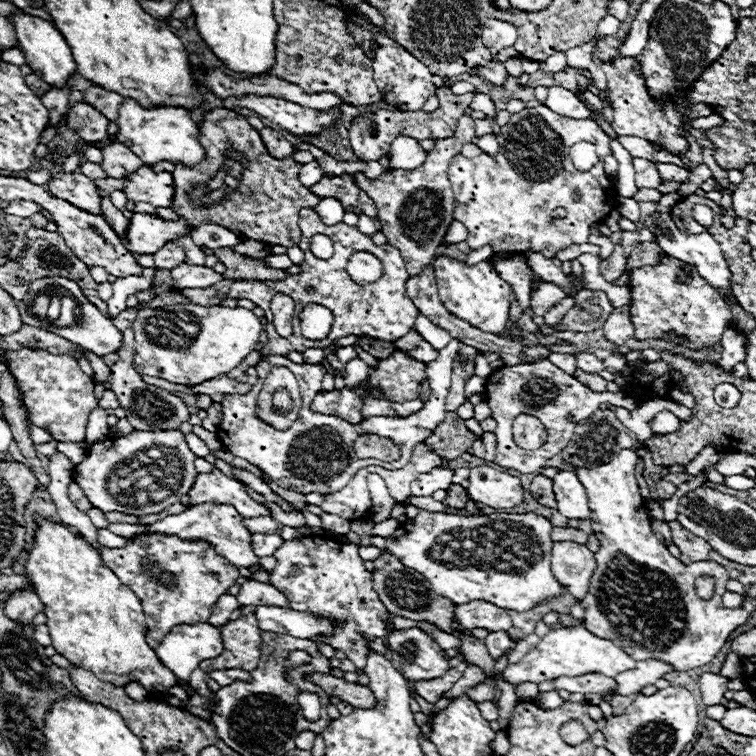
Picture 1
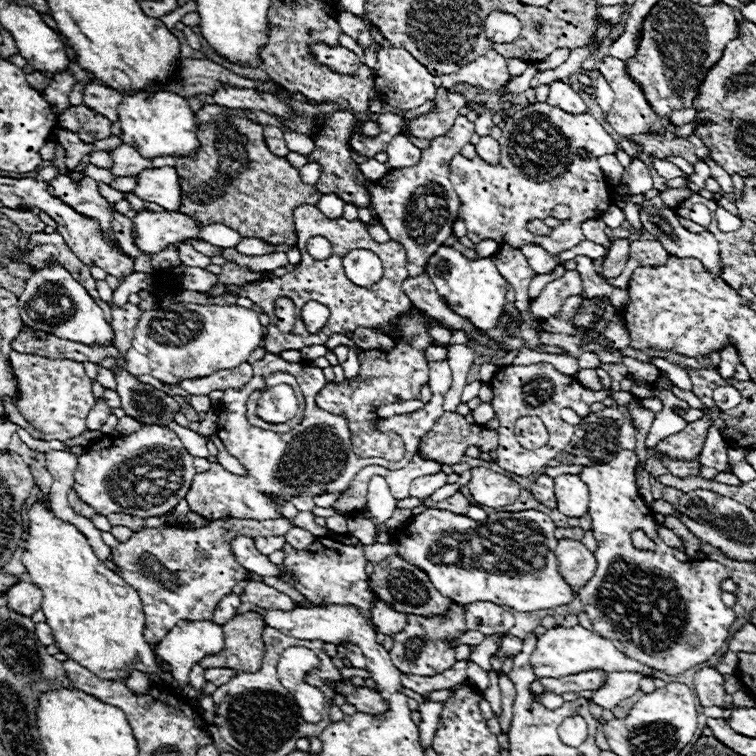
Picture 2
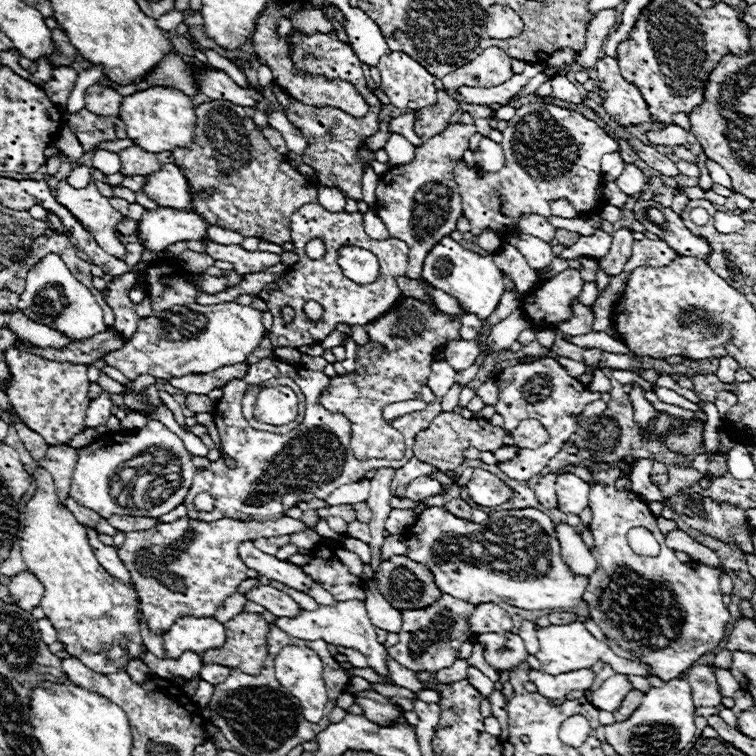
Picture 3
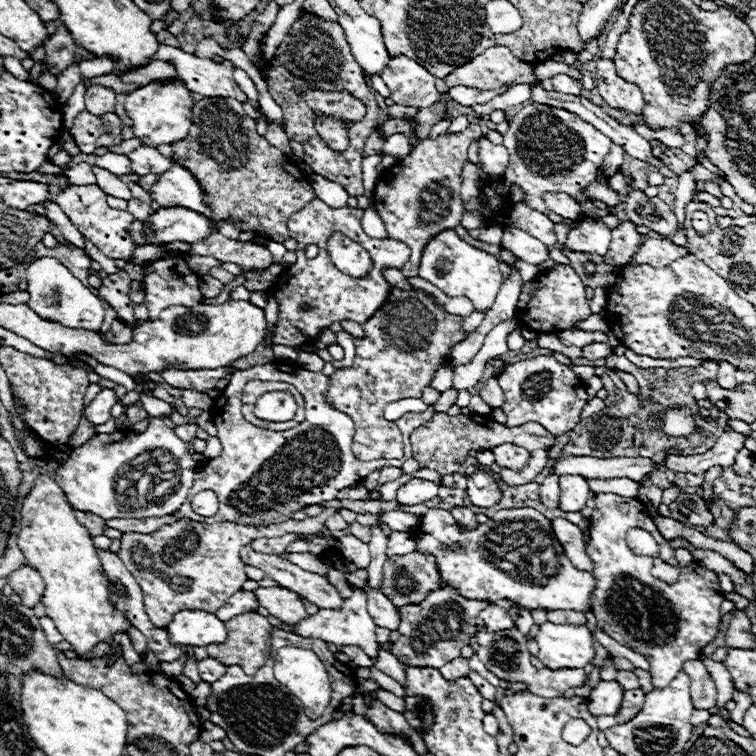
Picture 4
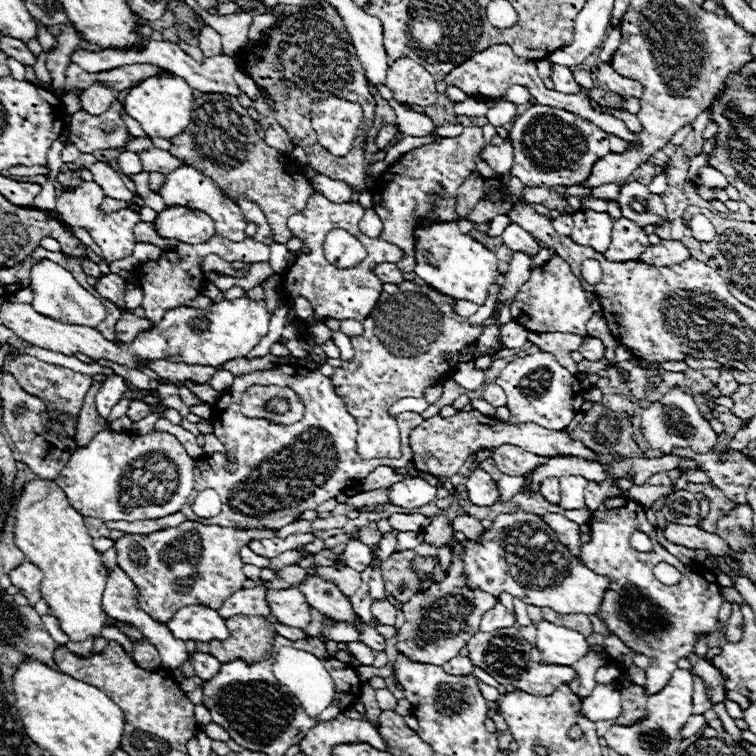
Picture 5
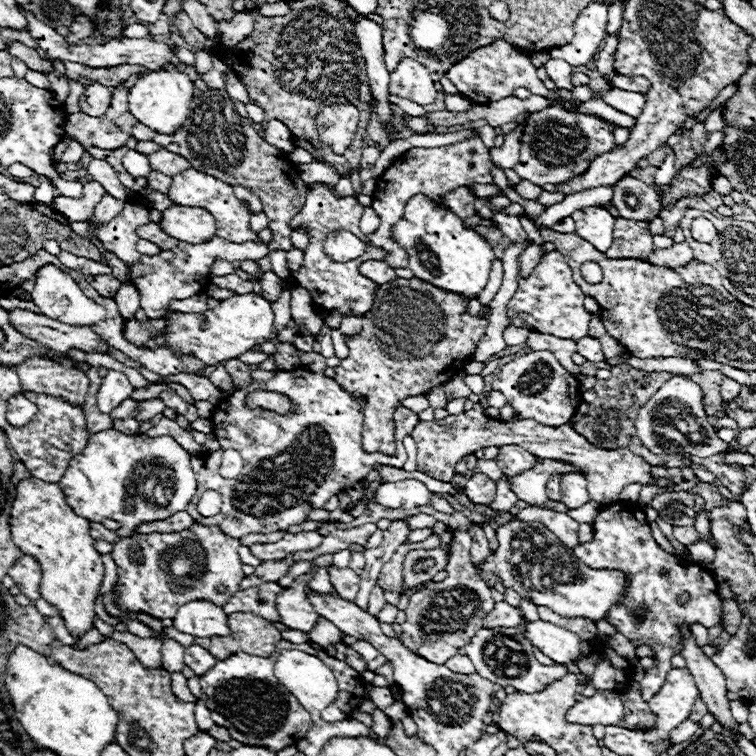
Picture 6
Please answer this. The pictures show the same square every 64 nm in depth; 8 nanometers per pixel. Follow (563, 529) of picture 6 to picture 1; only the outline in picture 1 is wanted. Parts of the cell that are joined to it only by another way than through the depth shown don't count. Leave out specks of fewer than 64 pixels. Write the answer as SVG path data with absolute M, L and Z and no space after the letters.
M554 542L552 546L552 574L566 590L582 600L588 592L590 576L594 570L594 552L590 552L584 544L576 542Z

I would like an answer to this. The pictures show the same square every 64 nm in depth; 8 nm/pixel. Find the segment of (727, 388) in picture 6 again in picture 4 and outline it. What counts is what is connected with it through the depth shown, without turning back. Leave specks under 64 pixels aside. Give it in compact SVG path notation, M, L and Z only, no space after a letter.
M720 362L720 370L718 370L718 384L722 386L722 388L734 388L736 386L736 380L734 380L734 372L736 372L738 368L734 366L734 364L730 364L730 362Z

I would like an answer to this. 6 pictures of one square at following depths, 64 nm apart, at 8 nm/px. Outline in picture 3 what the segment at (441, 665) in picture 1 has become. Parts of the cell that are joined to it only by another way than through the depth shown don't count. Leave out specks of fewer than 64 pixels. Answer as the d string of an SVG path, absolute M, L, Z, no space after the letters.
M442 594L442 598L424 612L404 610L402 630L398 632L400 640L388 648L388 654L412 672L438 672L452 666L458 660L458 648L472 636L472 630L468 628L468 616L472 614L472 608L474 604Z

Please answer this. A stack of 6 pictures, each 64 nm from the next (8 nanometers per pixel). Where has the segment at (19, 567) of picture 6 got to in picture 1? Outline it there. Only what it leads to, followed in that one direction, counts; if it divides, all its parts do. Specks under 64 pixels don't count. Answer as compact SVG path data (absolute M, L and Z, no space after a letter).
M24 590L24 592L16 592L14 596L10 596L4 602L4 614L12 620L18 620L20 624L32 624L34 616L38 612L42 612L42 602L38 598L36 592Z

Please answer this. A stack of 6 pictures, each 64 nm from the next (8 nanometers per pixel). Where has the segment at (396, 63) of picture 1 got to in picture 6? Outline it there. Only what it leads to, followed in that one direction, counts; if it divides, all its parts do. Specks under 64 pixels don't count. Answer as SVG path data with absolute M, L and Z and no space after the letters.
M404 58L398 62L396 70L390 74L388 90L394 96L406 98L420 106L434 104L438 96L434 88L434 80L430 78L430 72L412 58Z

